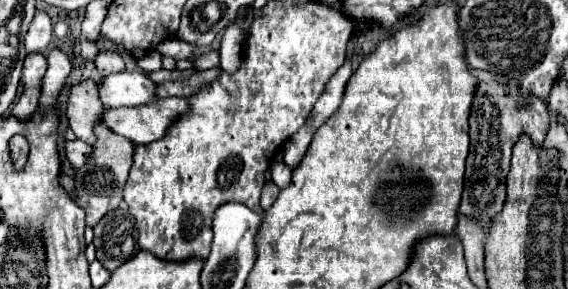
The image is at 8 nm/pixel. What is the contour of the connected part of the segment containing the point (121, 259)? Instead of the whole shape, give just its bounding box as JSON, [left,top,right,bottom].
[94,208,140,272]

